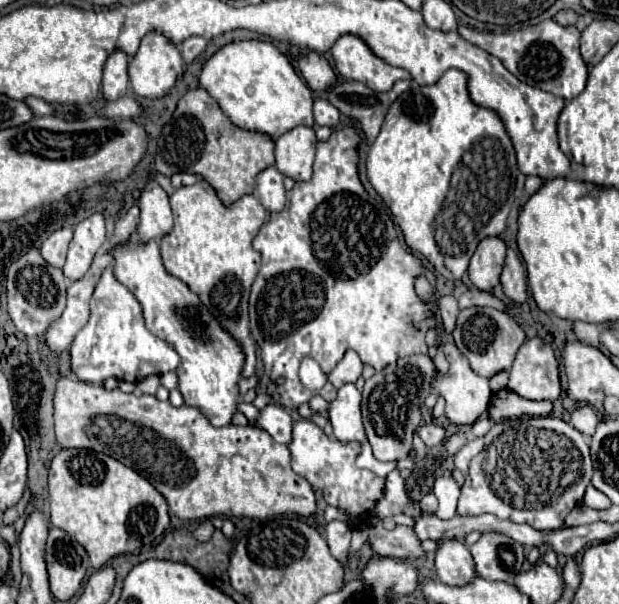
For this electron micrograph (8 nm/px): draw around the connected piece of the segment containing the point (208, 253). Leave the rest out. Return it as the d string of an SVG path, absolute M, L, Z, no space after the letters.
M207 180L177 188L169 200L175 222L173 230L159 238L163 264L169 274L181 278L195 294L199 294L201 302L213 314L223 318L221 324L243 346L243 376L251 376L255 372L255 342L249 338L247 298L261 266L261 258L253 250L251 240L265 222L267 212L253 194L245 194L231 206L225 206Z

